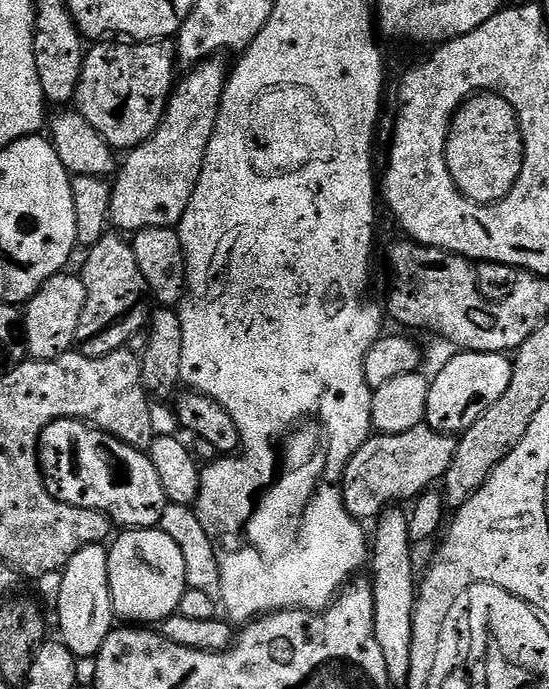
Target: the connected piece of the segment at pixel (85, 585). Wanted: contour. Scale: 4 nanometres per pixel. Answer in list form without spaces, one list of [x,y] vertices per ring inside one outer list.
[[[91,544],[62,569],[62,590],[54,601],[56,616],[60,619],[59,639],[77,658],[94,658],[102,650],[102,642],[112,633],[114,613],[110,578],[108,577],[108,548],[104,544]]]

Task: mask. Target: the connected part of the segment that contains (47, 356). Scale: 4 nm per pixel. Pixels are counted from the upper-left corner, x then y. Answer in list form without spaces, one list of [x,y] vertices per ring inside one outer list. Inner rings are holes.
[[[68,275],[50,277],[23,309],[22,340],[28,343],[27,355],[33,360],[55,360],[77,343],[76,331],[86,306],[86,286],[79,275]]]

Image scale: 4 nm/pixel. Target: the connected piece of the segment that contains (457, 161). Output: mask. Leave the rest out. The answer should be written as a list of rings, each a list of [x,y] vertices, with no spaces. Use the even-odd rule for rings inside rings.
[[[479,93],[469,97],[453,117],[444,153],[450,176],[464,197],[476,204],[496,204],[508,196],[517,184],[524,165],[524,139],[521,136],[517,112],[499,93]]]

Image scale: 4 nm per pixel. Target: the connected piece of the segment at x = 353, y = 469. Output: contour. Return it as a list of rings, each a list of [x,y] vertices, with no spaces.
[[[427,423],[402,434],[372,434],[344,467],[342,495],[346,510],[355,520],[375,521],[389,506],[399,505],[400,500],[415,501],[429,491],[435,482],[443,481],[450,462],[454,462],[457,437],[429,428]]]

